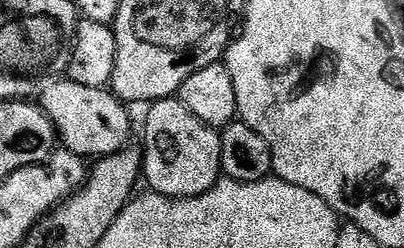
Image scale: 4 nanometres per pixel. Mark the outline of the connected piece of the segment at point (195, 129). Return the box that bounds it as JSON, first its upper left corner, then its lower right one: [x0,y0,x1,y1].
[142,97,221,197]

